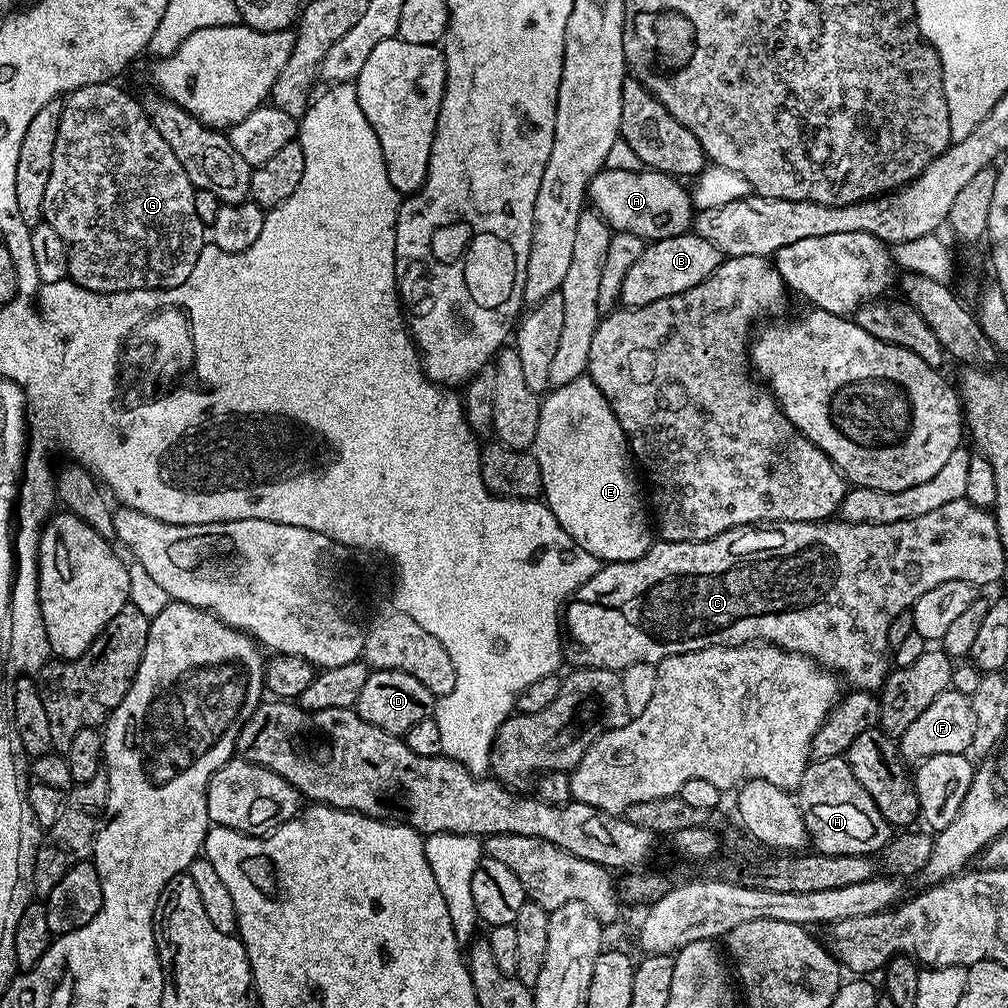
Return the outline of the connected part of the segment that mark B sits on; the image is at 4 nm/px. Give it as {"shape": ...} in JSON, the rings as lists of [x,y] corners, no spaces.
{"shape":[[[695,234],[651,241],[645,247],[642,258],[638,258],[638,262],[634,262],[630,270],[626,270],[620,304],[625,308],[650,306],[650,302],[658,302],[658,298],[682,294],[708,278],[718,268],[721,259],[722,253],[718,246],[714,246],[714,242],[706,242],[706,238]]]}

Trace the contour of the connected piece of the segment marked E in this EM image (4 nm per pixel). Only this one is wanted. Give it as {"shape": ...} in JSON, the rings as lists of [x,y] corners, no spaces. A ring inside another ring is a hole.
{"shape":[[[588,375],[574,378],[561,388],[552,388],[541,399],[538,434],[534,434],[530,451],[542,470],[543,503],[548,505],[554,518],[558,518],[562,530],[566,530],[566,534],[570,534],[570,538],[574,538],[582,550],[590,550],[590,554],[594,554],[601,562],[626,562],[642,558],[642,554],[652,547],[654,528],[650,523],[645,493],[644,496],[640,493],[642,480],[628,440],[610,402],[606,402],[602,390],[598,390]]]}

